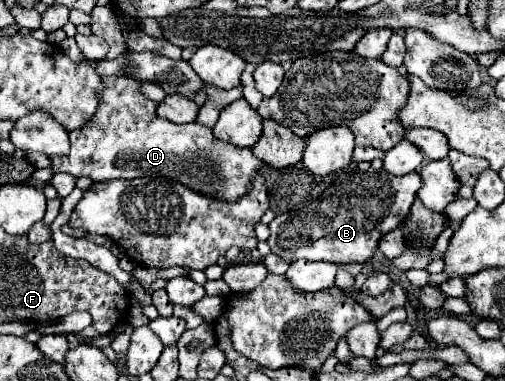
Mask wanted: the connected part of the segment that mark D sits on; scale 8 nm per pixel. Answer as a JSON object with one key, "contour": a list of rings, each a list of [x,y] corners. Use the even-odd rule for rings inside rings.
{"contour":[[[104,77],[104,93],[102,103],[90,121],[88,127],[82,127],[80,131],[70,131],[70,153],[64,157],[52,157],[52,169],[54,173],[70,173],[74,177],[90,177],[92,181],[110,181],[110,179],[136,179],[136,177],[166,177],[180,181],[182,185],[200,191],[204,195],[220,197],[226,201],[236,201],[236,197],[242,197],[248,191],[248,181],[252,175],[264,165],[260,159],[252,155],[250,149],[240,149],[236,145],[218,141],[212,135],[210,127],[204,127],[200,123],[186,123],[176,125],[166,119],[160,119],[156,115],[156,103],[150,101],[140,93],[138,83],[132,77]]]}

